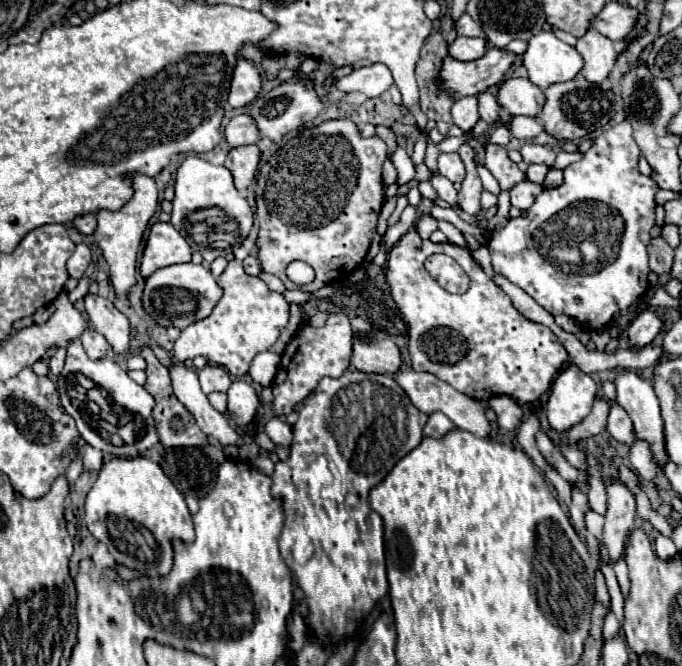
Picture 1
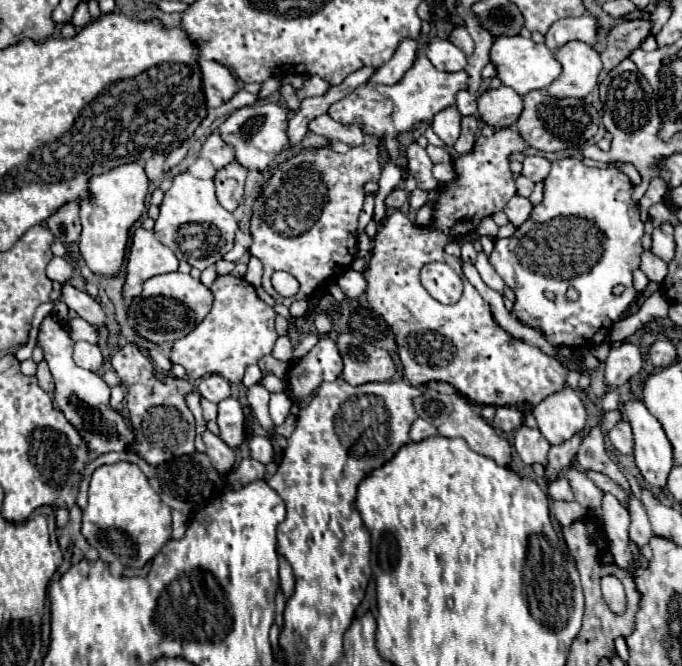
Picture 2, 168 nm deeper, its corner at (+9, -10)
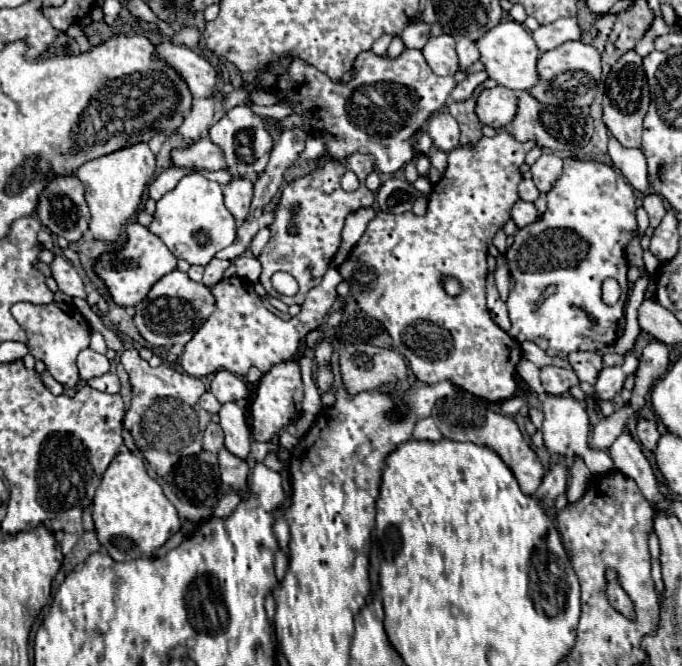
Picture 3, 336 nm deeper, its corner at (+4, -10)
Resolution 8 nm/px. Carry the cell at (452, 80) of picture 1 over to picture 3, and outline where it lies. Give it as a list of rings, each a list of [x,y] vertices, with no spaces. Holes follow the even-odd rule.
[[[405,49],[395,59],[365,51],[353,67],[357,75],[347,85],[341,85],[329,81],[327,75],[301,59],[295,59],[275,87],[279,103],[293,109],[293,115],[279,123],[283,129],[305,127],[307,131],[319,131],[327,139],[333,159],[345,159],[351,153],[369,153],[379,171],[395,173],[413,157],[413,147],[401,147],[401,143],[409,141],[429,115],[445,105],[457,83],[449,75],[435,75],[419,49]]]

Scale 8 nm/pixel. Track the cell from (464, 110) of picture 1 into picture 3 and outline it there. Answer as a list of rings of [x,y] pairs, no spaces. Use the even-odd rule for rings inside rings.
[[[439,111],[429,119],[429,135],[433,143],[443,151],[459,147],[459,123],[447,111]]]

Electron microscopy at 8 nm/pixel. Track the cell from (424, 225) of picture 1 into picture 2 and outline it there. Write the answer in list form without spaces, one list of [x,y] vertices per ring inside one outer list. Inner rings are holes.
[[[414,189],[412,193],[410,193],[410,209],[408,209],[408,217],[414,221],[414,215],[416,215],[416,211],[424,205],[428,201],[428,191],[422,191],[422,189]]]

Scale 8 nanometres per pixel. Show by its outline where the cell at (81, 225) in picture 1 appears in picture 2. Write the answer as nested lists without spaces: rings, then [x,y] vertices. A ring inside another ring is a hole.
[[[78,201],[64,203],[50,219],[46,219],[46,227],[54,235],[56,241],[68,245],[78,241],[80,237],[80,217],[78,217]]]

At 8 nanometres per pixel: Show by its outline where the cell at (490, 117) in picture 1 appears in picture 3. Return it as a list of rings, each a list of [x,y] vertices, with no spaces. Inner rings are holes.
[[[487,71],[481,73],[473,73],[469,77],[465,77],[461,83],[457,83],[457,87],[451,91],[451,99],[453,101],[465,101],[471,97],[471,93],[475,91],[477,85],[481,85],[487,79]]]

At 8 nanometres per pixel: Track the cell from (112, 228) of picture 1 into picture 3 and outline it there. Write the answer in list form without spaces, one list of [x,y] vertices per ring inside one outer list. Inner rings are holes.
[[[137,143],[135,147],[127,147],[123,151],[117,151],[115,155],[93,159],[77,171],[77,177],[85,187],[85,201],[91,211],[89,231],[93,239],[103,243],[117,243],[121,239],[121,231],[125,223],[137,213],[143,191],[147,189],[147,183],[151,183],[153,175],[155,157],[149,151],[147,143]]]

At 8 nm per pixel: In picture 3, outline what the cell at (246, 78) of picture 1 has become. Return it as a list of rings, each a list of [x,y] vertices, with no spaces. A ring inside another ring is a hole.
[[[167,41],[167,43],[157,45],[157,57],[171,63],[183,75],[183,79],[187,79],[187,85],[195,99],[205,99],[205,97],[215,95],[215,91],[217,91],[215,69],[211,67],[211,63],[207,59],[199,57],[189,47],[171,45]]]

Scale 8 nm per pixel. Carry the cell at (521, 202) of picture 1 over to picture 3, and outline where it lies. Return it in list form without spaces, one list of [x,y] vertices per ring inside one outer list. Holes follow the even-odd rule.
[[[519,199],[519,201],[513,205],[511,217],[513,217],[513,221],[517,223],[517,227],[525,227],[525,225],[533,223],[533,221],[539,217],[539,213],[537,213],[537,209],[535,209],[533,203]]]

